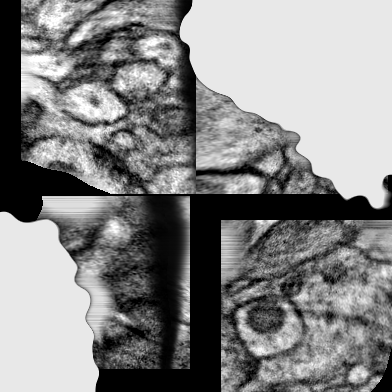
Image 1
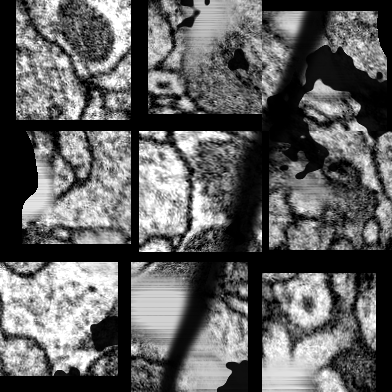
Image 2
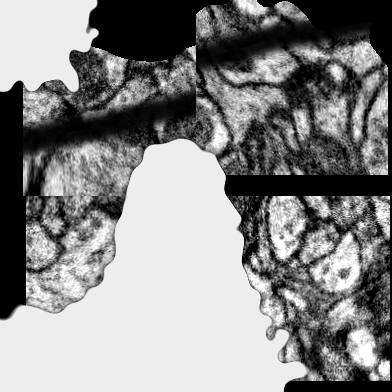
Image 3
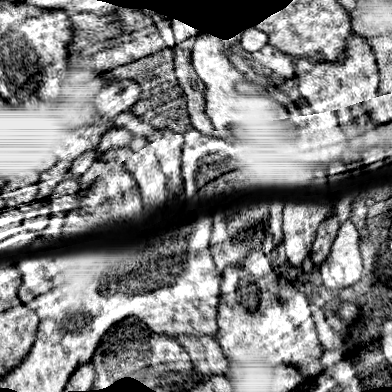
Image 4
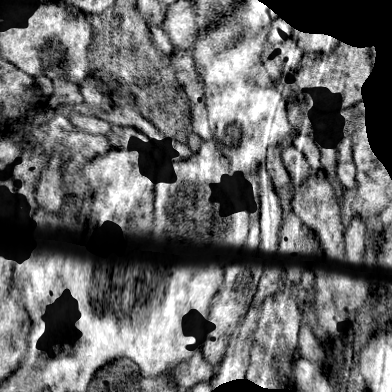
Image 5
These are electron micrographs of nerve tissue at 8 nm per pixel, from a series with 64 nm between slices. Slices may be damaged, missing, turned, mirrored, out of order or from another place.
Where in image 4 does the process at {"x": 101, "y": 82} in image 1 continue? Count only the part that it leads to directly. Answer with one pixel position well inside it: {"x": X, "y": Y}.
{"x": 345, "y": 263}

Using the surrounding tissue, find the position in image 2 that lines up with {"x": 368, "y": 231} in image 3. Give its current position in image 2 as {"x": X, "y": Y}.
{"x": 365, "y": 233}

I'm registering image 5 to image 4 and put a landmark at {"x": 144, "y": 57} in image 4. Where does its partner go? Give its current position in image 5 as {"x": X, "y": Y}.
{"x": 143, "y": 63}

